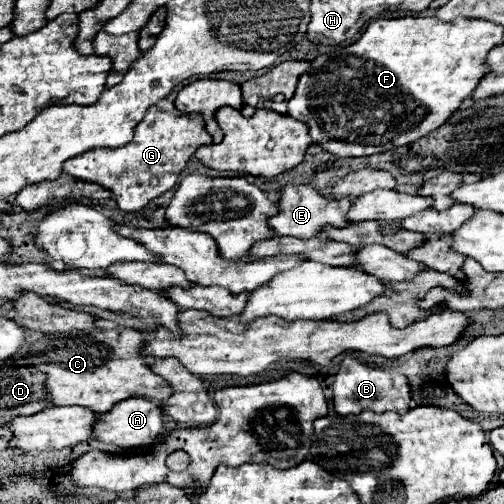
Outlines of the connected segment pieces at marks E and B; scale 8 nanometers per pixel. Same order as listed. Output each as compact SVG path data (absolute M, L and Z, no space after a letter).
M286 186L280 194L278 200L280 212L268 220L270 228L274 228L276 234L280 236L296 236L296 238L314 238L322 232L324 226L348 226L350 222L346 220L346 212L352 206L350 198L340 198L340 200L330 200L320 196L312 186Z
M344 358L340 364L340 370L336 374L334 380L334 396L332 396L332 404L334 410L342 416L348 414L360 414L362 410L372 410L376 414L394 410L398 414L404 414L410 410L410 390L408 390L408 380L402 374L390 374L372 366L366 366L362 362L358 362L356 358Z

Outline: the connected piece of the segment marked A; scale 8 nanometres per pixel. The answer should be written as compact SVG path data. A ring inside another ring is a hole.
M128 398L112 408L112 412L106 412L98 418L94 436L106 444L132 450L132 448L148 448L154 444L154 440L160 436L164 426L164 412L158 404L152 400L140 400L140 398Z

